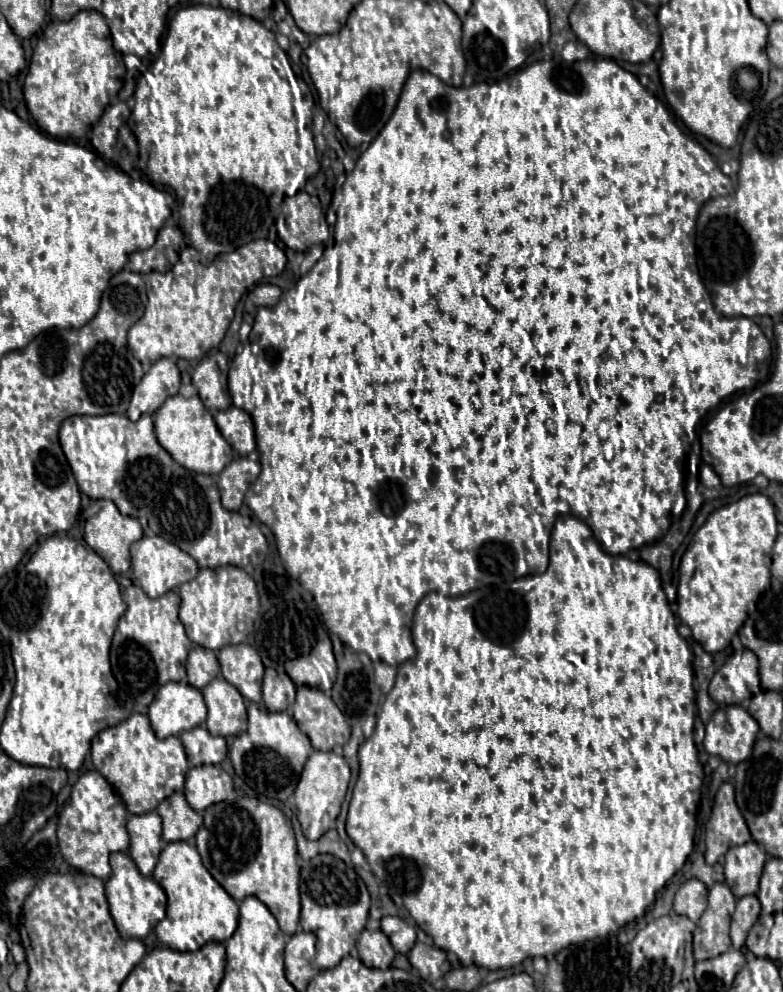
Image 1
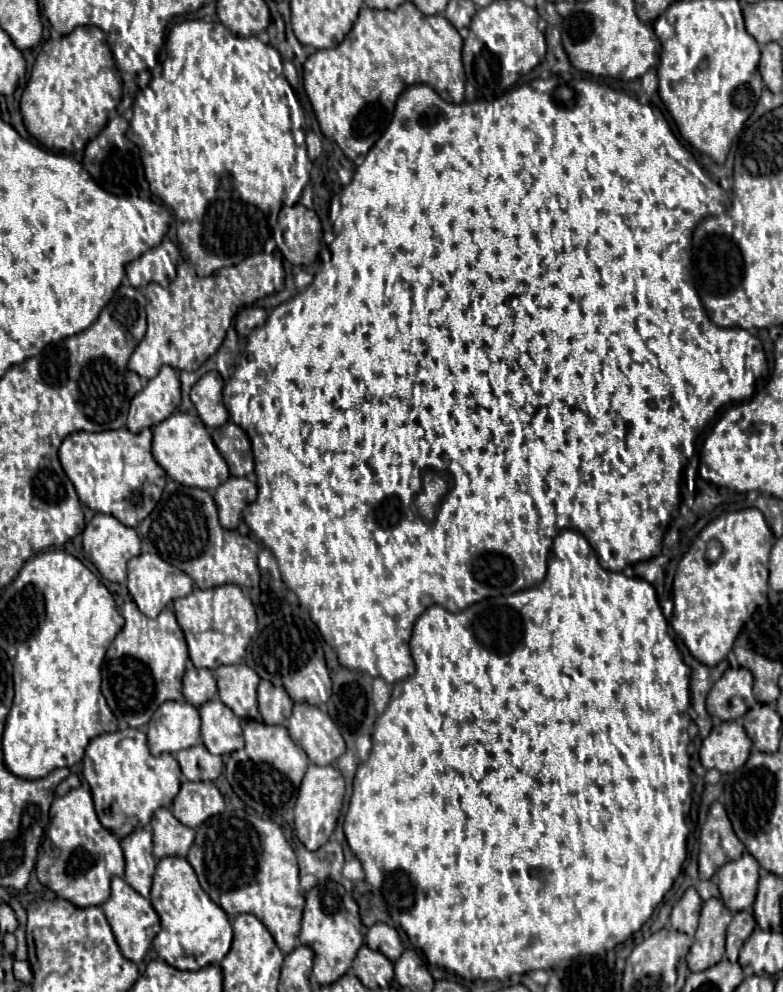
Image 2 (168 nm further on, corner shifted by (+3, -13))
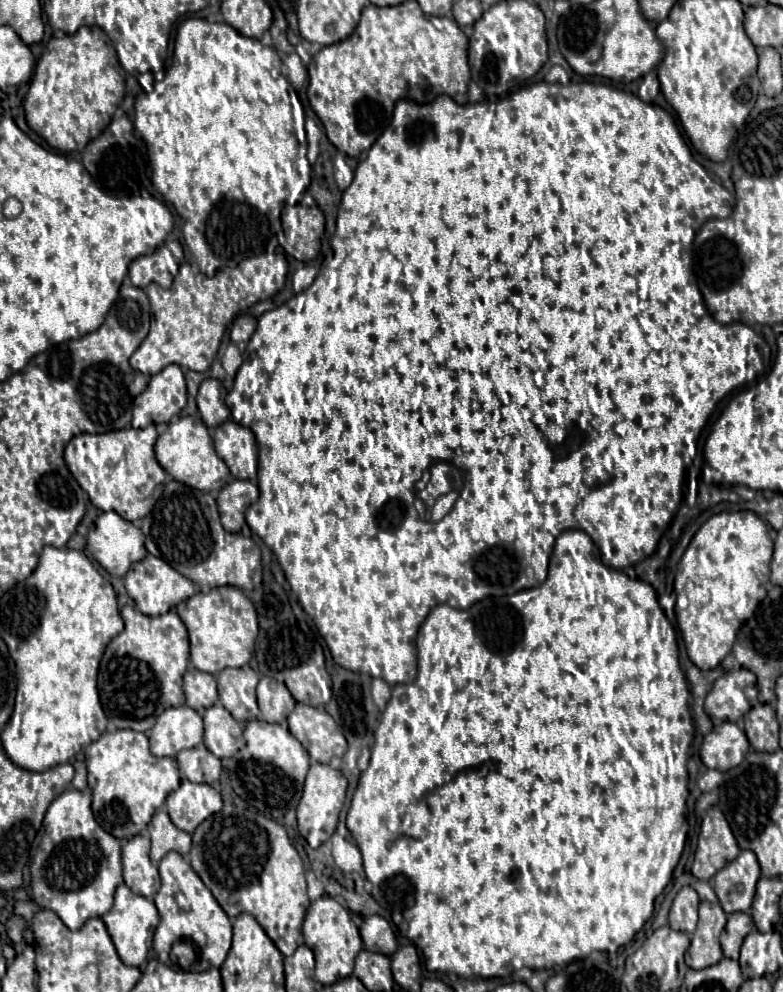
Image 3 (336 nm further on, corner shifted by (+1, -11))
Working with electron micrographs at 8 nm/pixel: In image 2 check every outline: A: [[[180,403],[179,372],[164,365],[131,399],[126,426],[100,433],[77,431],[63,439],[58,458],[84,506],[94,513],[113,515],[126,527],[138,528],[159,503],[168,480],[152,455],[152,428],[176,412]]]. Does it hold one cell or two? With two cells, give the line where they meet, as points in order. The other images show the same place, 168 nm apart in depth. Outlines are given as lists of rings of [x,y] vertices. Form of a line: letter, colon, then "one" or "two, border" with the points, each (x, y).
A: two, border (125, 427), (132, 432), (139, 432), (145, 427), (151, 428)

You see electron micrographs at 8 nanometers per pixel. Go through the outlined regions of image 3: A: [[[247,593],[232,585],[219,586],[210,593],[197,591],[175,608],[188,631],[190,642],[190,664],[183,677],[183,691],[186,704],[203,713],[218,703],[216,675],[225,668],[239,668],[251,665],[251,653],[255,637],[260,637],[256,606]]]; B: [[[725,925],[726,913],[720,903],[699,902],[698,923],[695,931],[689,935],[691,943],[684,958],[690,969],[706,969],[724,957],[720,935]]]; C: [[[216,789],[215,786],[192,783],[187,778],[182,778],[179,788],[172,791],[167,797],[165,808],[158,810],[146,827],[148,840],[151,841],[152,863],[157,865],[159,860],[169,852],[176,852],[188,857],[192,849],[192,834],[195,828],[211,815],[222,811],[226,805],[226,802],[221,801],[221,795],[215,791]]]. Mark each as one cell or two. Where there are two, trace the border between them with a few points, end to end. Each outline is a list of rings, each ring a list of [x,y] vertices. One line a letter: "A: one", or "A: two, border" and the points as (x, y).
A: two, border (189, 667), (209, 672), (215, 676)
B: one
C: two, border (165, 808), (165, 812), (170, 820), (178, 828), (191, 834)

